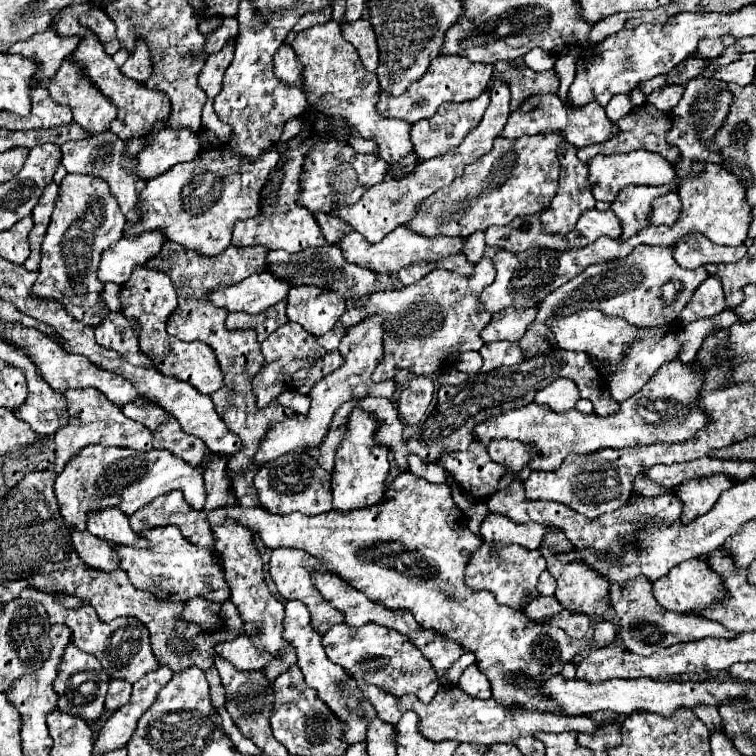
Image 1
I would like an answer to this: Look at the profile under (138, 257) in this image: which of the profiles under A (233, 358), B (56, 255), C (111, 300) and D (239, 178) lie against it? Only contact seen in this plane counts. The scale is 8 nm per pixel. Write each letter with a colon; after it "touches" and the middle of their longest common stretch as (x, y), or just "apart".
A: touches (156, 255)
B: touches (100, 259)
C: touches (114, 283)
D: touches (150, 230)

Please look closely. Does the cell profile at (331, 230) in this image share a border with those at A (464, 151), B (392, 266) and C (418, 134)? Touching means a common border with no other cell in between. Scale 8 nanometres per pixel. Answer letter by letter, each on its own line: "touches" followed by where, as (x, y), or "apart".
A: touches (345, 221)
B: touches (344, 235)
C: apart

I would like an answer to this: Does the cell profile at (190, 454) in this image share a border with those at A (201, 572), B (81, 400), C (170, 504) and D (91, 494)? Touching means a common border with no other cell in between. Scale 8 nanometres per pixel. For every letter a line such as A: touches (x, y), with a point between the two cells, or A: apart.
A: apart
B: touches (140, 423)
C: apart
D: touches (178, 456)

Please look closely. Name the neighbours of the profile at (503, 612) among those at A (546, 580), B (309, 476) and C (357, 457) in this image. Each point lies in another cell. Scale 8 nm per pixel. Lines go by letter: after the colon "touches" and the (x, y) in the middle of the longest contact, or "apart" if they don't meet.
A: apart
B: touches (292, 512)
C: touches (361, 507)

